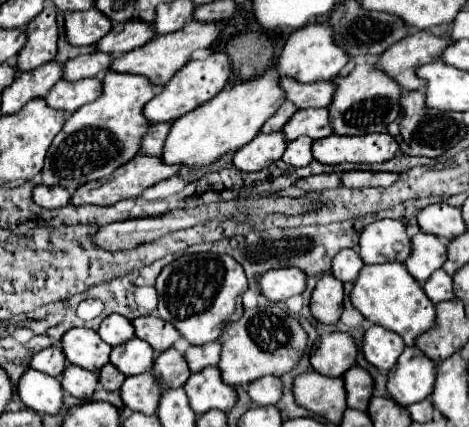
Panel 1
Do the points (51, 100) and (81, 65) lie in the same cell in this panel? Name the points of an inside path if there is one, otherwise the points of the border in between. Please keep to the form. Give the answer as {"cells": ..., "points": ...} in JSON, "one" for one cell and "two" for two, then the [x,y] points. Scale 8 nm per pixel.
{"cells":"two","points":[[62,79],[67,80],[68,82],[75,82],[81,80],[82,78],[101,78]]}

